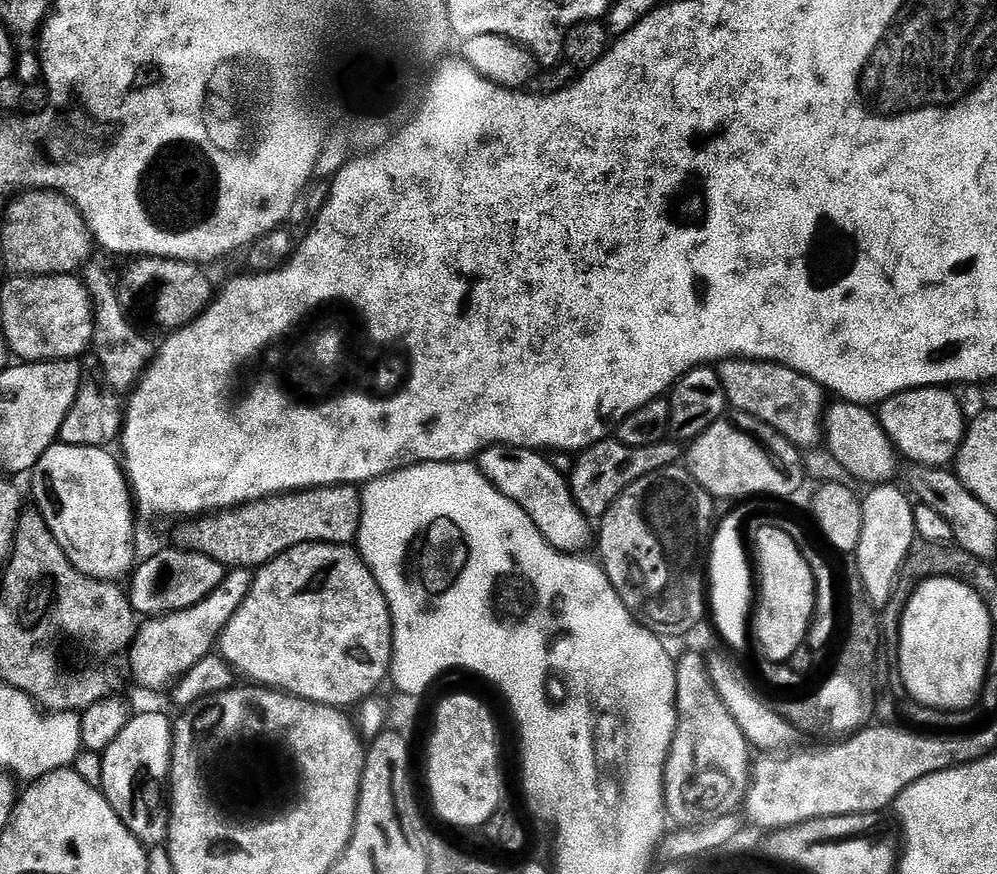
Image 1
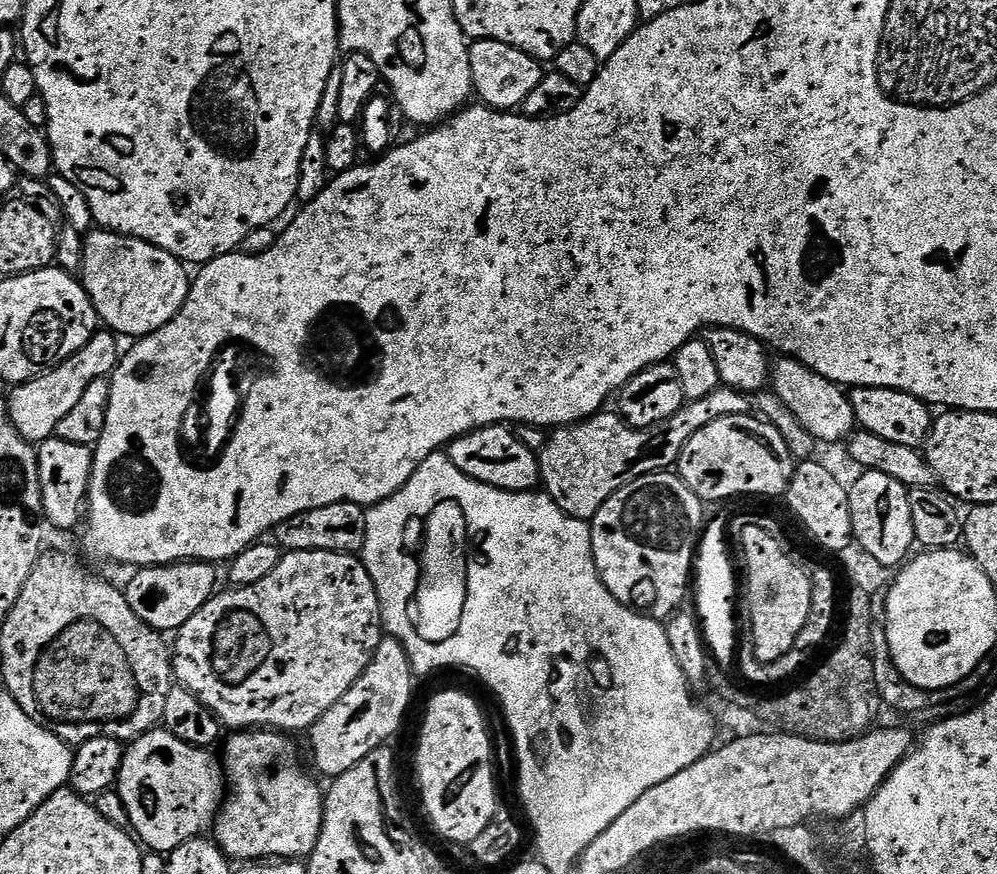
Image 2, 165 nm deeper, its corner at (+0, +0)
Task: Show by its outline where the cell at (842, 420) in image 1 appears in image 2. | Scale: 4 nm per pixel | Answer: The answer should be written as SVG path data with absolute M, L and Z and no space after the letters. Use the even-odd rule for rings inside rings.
M780 358L770 372L770 388L793 411L794 417L815 441L844 442L857 427L849 393L841 385L822 378L800 360Z

